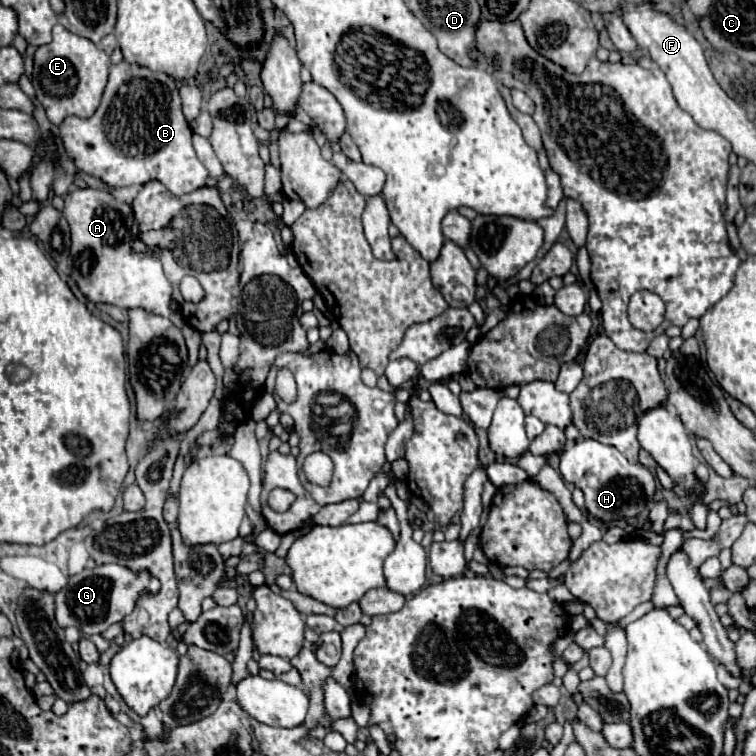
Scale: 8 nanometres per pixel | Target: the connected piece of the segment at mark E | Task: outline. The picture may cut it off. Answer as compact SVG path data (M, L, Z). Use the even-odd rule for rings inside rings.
M57 25L53 29L53 41L41 45L35 51L35 71L33 87L37 91L37 101L45 107L47 117L53 125L59 125L65 117L91 117L99 107L107 75L109 75L109 57L97 49L89 39L69 33L65 27Z

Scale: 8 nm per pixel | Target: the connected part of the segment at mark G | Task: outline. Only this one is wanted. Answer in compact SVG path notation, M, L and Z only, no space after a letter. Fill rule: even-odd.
M109 563L95 569L85 569L69 577L69 583L55 595L55 619L59 627L77 627L85 635L105 631L109 625L119 623L129 611L133 611L137 595L143 589L157 591L159 583L149 573L133 573L121 565Z

